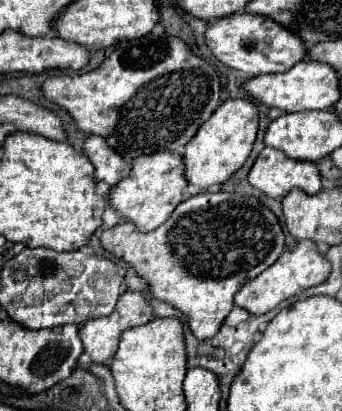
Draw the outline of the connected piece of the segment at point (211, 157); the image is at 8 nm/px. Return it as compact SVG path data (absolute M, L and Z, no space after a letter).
M247 98L225 100L185 146L183 162L189 184L199 186L201 190L209 190L213 184L223 184L249 158L253 142L257 138L257 130L259 130L259 110L251 100Z

